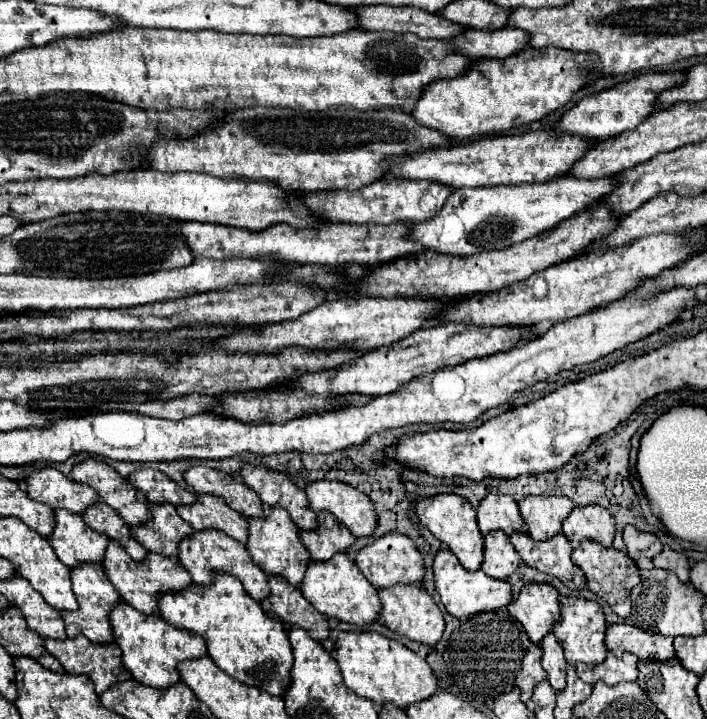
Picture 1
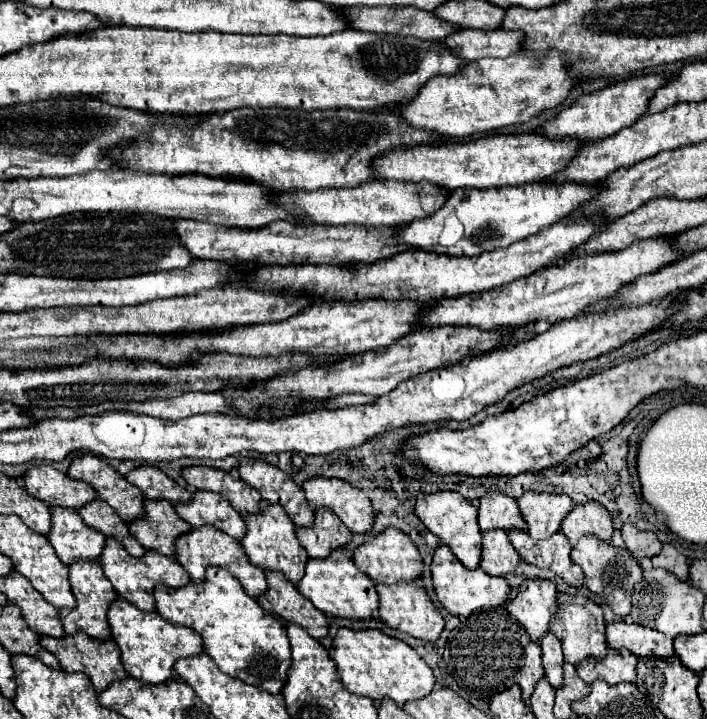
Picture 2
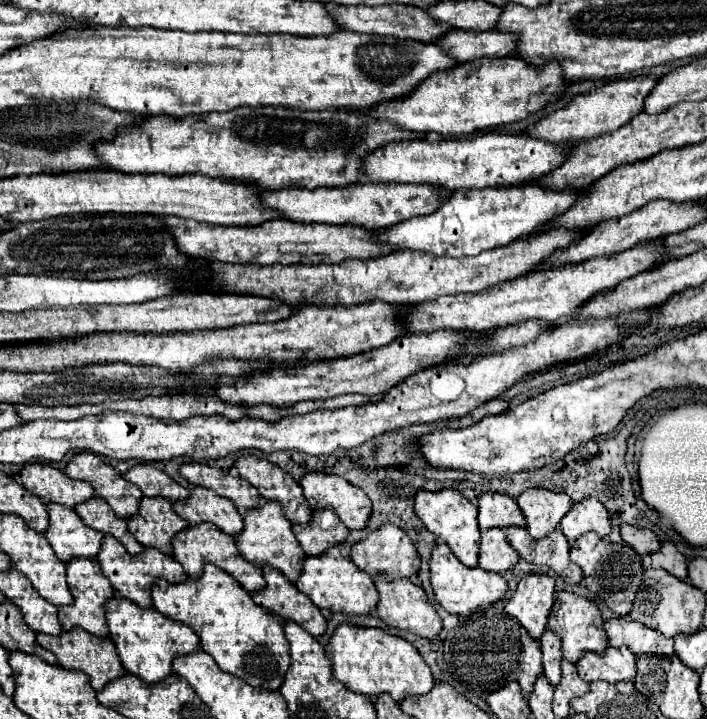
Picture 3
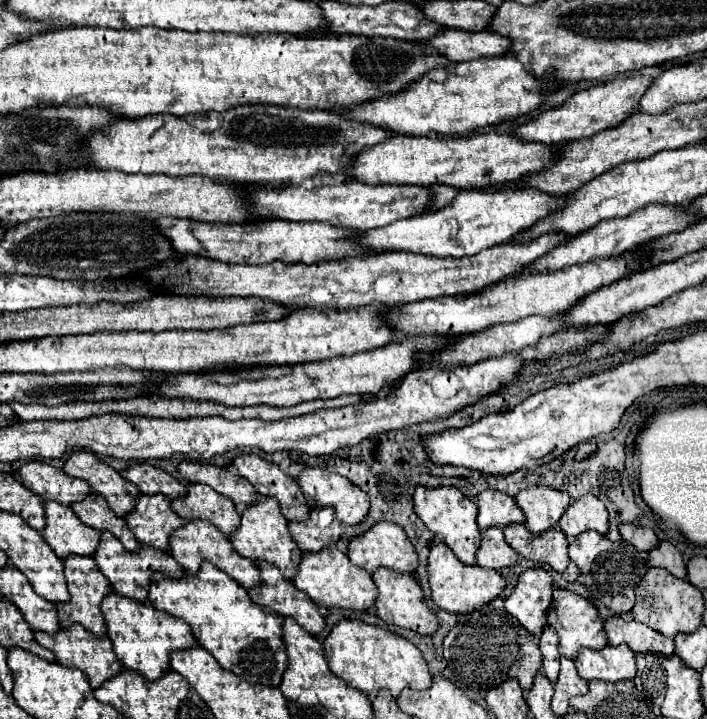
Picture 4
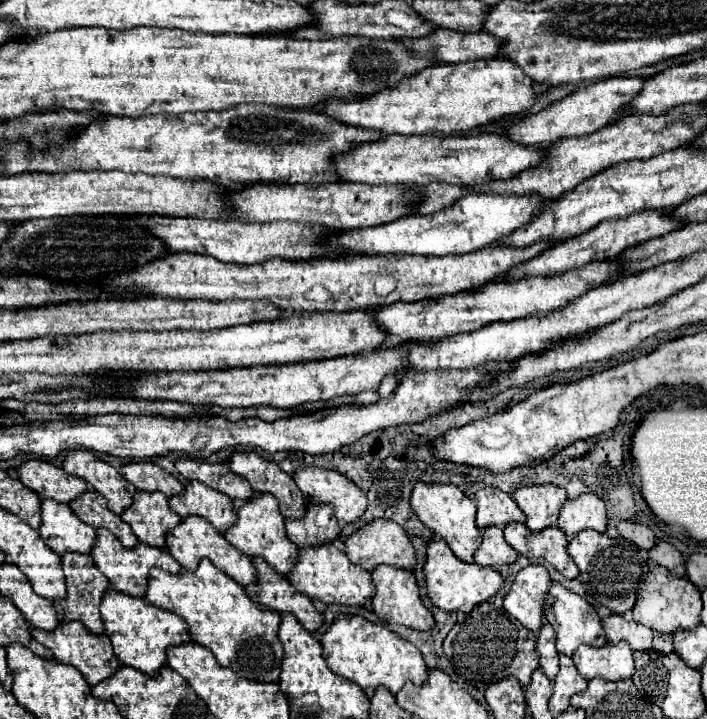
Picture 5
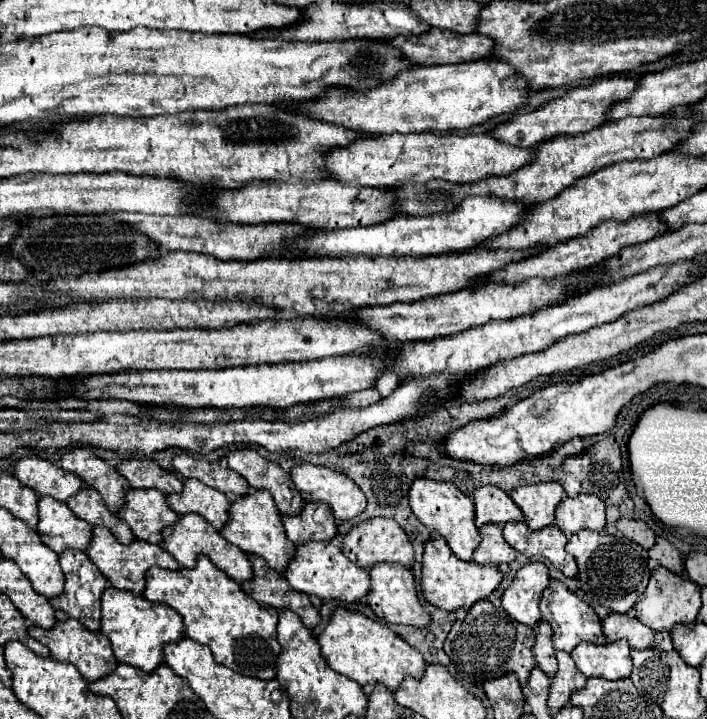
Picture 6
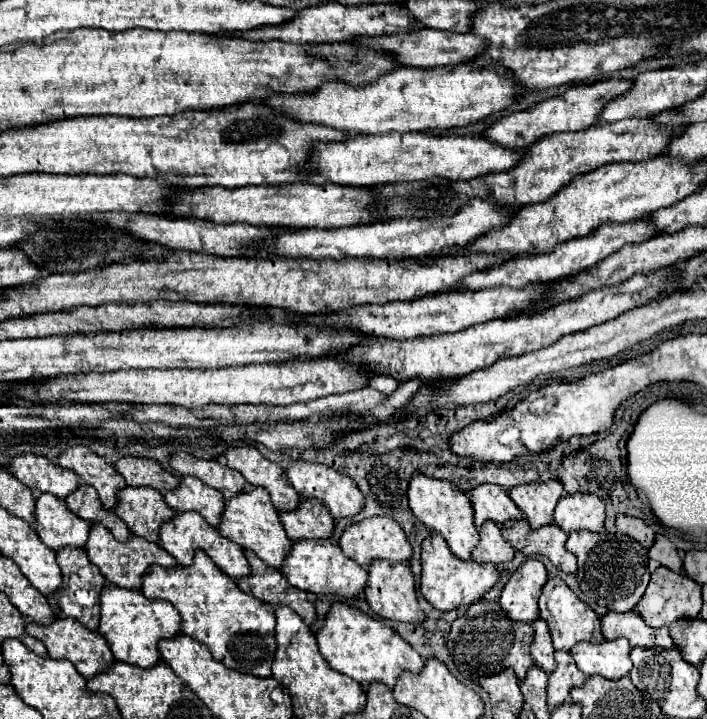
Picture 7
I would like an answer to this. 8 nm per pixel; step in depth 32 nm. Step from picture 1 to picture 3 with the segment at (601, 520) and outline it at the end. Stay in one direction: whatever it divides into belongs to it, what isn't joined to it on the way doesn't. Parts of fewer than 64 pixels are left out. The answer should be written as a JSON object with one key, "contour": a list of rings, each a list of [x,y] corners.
{"contour":[[[586,496],[584,500],[572,504],[568,514],[560,520],[560,530],[568,542],[574,542],[578,536],[590,530],[606,538],[610,534],[610,516],[598,498]]]}

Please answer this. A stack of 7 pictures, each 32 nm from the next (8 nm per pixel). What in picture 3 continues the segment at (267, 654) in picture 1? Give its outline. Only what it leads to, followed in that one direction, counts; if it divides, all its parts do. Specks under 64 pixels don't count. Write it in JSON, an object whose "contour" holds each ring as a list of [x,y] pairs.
{"contour":[[[204,564],[202,576],[188,578],[184,584],[164,584],[164,580],[156,580],[152,606],[168,618],[188,624],[200,636],[200,648],[206,650],[224,672],[232,672],[252,686],[268,690],[280,688],[290,664],[284,620],[254,604],[250,594],[224,570],[214,564]]]}

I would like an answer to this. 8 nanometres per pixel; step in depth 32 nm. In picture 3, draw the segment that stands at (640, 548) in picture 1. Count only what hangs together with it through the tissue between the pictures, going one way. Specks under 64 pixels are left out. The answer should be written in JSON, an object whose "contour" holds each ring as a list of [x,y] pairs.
{"contour":[[[622,524],[620,534],[622,534],[622,540],[640,554],[650,554],[660,548],[660,540],[650,528],[636,528],[630,524]]]}

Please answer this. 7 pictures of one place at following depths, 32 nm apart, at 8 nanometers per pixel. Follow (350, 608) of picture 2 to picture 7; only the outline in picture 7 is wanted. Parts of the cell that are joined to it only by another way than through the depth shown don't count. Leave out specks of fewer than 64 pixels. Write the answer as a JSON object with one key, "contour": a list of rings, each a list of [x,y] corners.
{"contour":[[[294,540],[280,572],[296,588],[314,594],[338,594],[340,598],[356,596],[360,590],[364,590],[366,584],[366,570],[352,558],[346,558],[342,550],[328,540]]]}

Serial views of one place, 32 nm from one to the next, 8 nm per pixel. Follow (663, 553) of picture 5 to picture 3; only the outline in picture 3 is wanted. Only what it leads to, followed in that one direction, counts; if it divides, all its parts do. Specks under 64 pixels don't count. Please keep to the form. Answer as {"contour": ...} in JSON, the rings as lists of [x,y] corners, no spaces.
{"contour":[[[662,542],[660,552],[652,554],[652,566],[668,570],[670,574],[674,574],[680,580],[686,580],[686,576],[688,576],[688,572],[686,572],[686,560],[676,550],[676,546],[672,542]]]}

